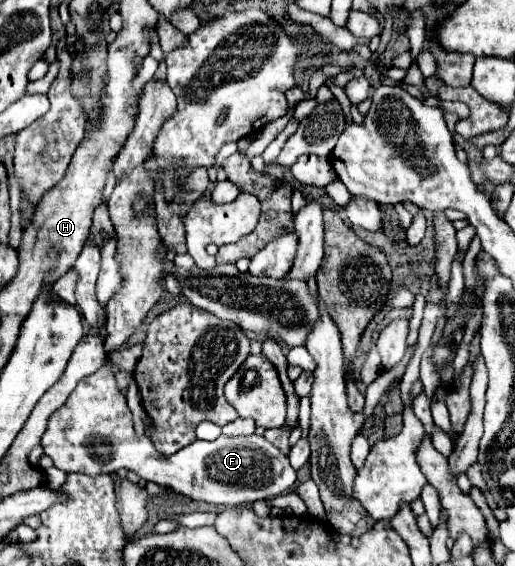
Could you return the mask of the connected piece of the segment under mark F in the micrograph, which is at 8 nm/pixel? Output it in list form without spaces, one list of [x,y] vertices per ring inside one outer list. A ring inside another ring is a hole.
[[[140,343],[110,353],[98,373],[84,377],[70,393],[68,401],[52,413],[42,437],[42,447],[54,461],[54,467],[64,473],[86,473],[88,477],[128,469],[144,481],[170,487],[194,501],[206,501],[218,507],[252,505],[258,499],[276,497],[294,487],[296,471],[290,467],[288,457],[256,433],[250,437],[220,435],[216,441],[194,441],[170,457],[158,455],[150,437],[136,435],[126,395],[122,395],[116,385],[116,371],[132,373],[140,353]]]

